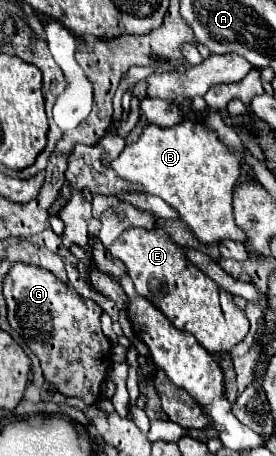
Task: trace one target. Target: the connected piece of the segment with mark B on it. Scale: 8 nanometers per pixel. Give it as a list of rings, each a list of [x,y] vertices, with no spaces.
[[[182,121],[176,127],[148,125],[140,139],[126,145],[118,159],[112,161],[112,169],[122,179],[144,185],[146,193],[158,195],[172,205],[202,243],[224,239],[246,243],[248,235],[240,231],[232,215],[232,193],[240,177],[242,161],[242,151],[224,145],[212,127],[200,121]]]

